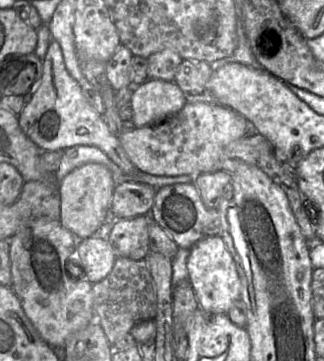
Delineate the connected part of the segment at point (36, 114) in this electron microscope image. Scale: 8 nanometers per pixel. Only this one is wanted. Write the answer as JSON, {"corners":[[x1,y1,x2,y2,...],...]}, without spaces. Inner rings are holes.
{"corners":[[52,39,43,61,43,74,36,92,18,114,24,134,41,151,66,150,73,146,91,145,100,148,127,175,137,169,129,160,120,140,114,136,103,116,85,98,79,83,68,72,60,44]]}

